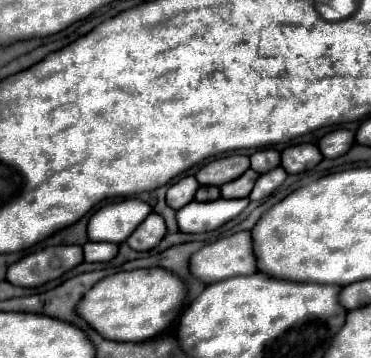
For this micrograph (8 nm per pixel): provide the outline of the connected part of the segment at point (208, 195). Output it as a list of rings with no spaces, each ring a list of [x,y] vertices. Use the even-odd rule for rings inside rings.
[[[199,187],[199,191],[197,191],[197,195],[195,195],[195,199],[197,201],[213,201],[213,199],[219,199],[221,197],[221,193],[219,193],[219,187]]]

